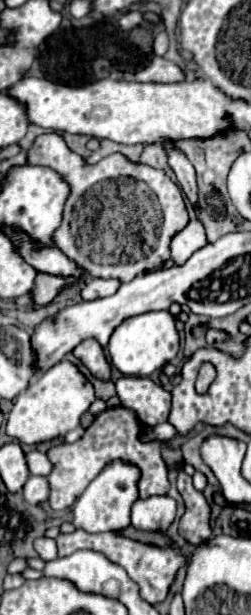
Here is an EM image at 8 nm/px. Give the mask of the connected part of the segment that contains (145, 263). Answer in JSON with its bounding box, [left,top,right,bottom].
[27,132,189,282]

